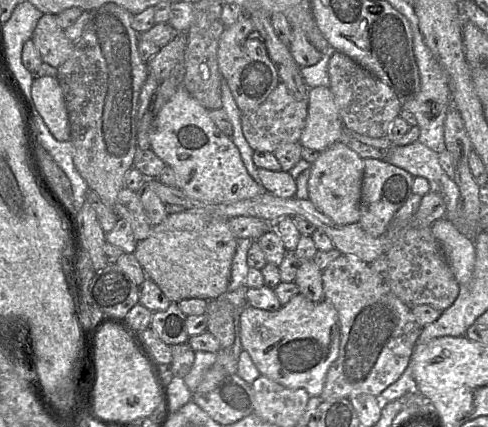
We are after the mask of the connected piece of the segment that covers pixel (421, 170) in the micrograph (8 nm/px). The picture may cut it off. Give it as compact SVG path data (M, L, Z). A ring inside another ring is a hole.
M419 141L407 146L393 147L384 160L414 177L425 178L430 191L442 195L446 204L445 217L450 221L461 216L461 194L456 182L439 164L439 154Z

